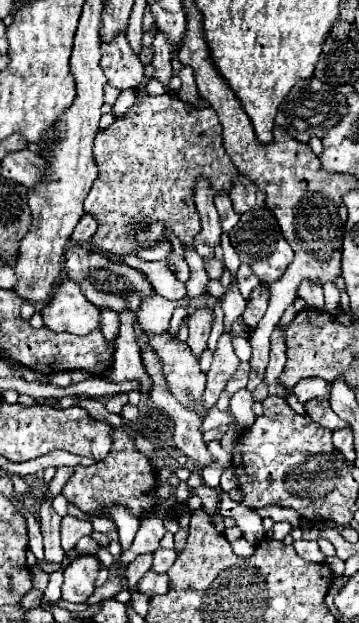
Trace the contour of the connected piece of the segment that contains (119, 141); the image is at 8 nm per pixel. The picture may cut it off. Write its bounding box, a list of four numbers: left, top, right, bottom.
[84,80,240,260]

